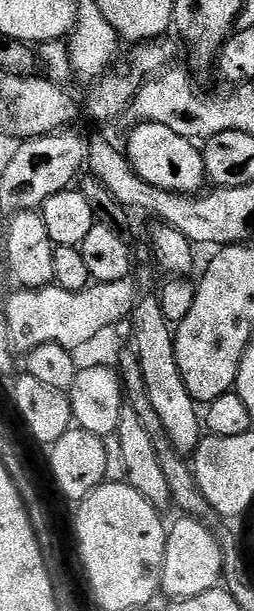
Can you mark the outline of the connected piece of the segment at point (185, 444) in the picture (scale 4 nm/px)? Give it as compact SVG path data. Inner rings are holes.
M157 295L139 297L128 319L129 326L130 334L134 337L132 349L139 358L140 369L144 374L144 382L153 409L160 416L169 439L179 453L183 456L193 455L198 443L204 437L204 422L200 417L199 403L194 401L180 376L180 364L176 364L174 330L172 323L164 316L162 303Z

